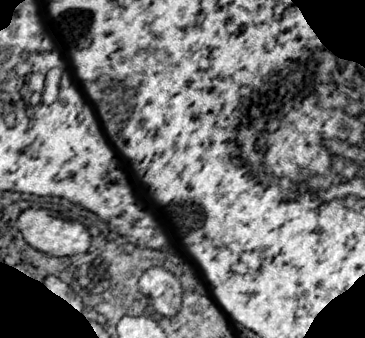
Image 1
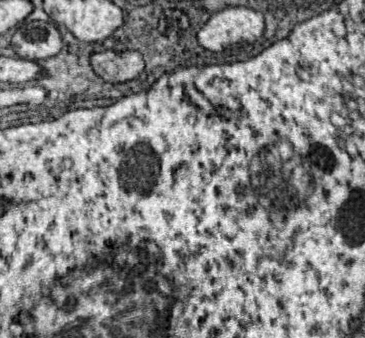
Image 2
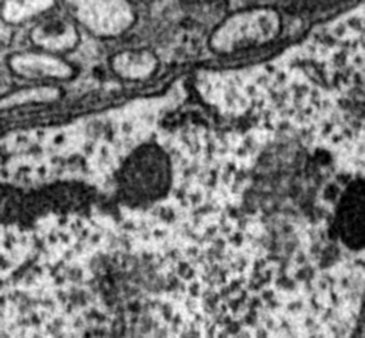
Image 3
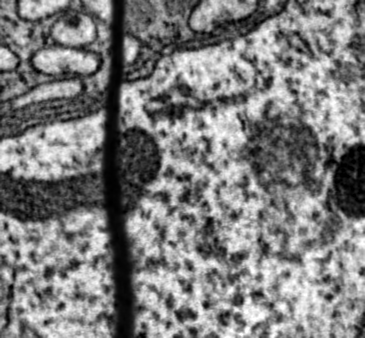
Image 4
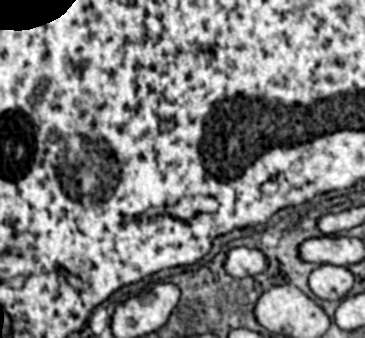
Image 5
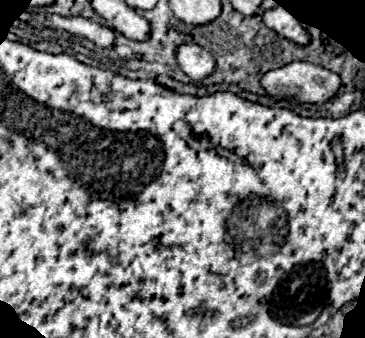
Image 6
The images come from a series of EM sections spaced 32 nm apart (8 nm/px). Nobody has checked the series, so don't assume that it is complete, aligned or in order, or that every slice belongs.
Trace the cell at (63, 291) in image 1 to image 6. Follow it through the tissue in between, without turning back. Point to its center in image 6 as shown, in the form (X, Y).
(280, 20)

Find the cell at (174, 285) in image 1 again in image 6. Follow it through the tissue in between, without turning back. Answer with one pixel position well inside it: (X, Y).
(197, 64)

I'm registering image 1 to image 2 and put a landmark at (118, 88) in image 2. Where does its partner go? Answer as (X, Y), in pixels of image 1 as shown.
(181, 270)

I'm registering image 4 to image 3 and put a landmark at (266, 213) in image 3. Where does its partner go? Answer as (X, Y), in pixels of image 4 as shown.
(264, 187)

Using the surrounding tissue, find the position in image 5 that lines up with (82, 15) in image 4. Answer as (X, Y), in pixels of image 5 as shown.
(325, 298)

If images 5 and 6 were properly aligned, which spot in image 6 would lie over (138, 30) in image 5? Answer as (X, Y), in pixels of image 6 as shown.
(130, 305)

